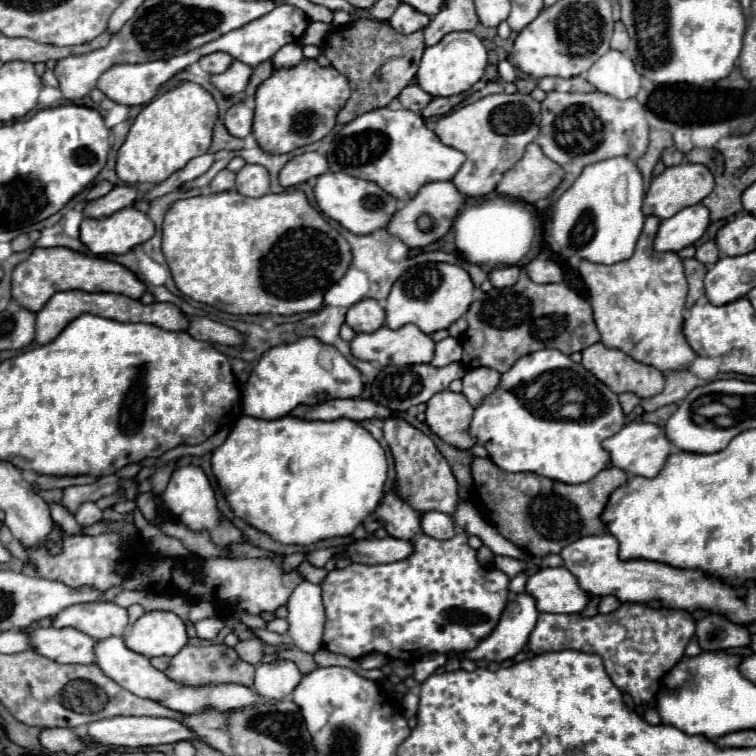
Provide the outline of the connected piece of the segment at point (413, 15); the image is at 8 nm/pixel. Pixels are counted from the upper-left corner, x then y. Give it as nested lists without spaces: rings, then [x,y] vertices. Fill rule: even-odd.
[[[400,4],[394,12],[394,16],[388,20],[390,26],[396,30],[396,32],[402,32],[402,34],[410,34],[410,32],[416,32],[420,28],[426,28],[430,18],[418,10],[414,10],[412,6],[408,4]]]

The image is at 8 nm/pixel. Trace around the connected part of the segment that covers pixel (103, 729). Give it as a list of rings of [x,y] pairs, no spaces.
[[[116,716],[108,720],[98,720],[88,724],[88,738],[102,746],[122,746],[122,748],[144,748],[158,744],[176,744],[182,740],[198,740],[198,736],[184,724],[168,718],[150,718],[150,716]]]

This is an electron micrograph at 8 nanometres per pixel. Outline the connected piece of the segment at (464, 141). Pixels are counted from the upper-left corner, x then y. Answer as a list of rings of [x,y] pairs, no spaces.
[[[520,92],[492,94],[442,116],[434,126],[436,136],[446,146],[466,154],[466,162],[452,178],[452,184],[468,198],[480,198],[494,192],[502,174],[522,158],[524,148],[538,136],[538,122],[540,102]]]

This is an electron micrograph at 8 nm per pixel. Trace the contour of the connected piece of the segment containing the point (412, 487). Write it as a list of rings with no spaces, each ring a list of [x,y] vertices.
[[[388,418],[384,420],[384,440],[390,446],[390,452],[394,456],[396,464],[396,488],[394,492],[406,500],[414,510],[428,512],[428,510],[440,510],[446,514],[452,514],[456,510],[456,480],[450,472],[448,462],[438,452],[434,442],[414,426],[410,426],[404,420]]]

